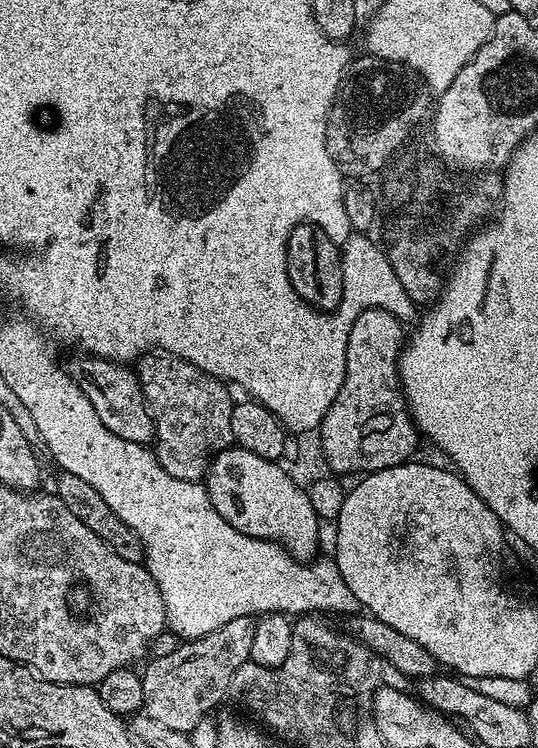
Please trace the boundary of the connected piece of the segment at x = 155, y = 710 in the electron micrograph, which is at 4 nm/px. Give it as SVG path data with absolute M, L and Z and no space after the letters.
M253 617L234 618L234 622L226 622L226 626L202 638L177 643L170 654L152 658L142 668L143 715L155 718L173 730L192 732L202 718L213 715L217 711L215 708L226 700L234 670L250 658L255 633Z

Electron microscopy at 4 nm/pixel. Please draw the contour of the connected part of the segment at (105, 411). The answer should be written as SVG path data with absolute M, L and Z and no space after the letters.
M77 355L77 360L66 364L66 371L76 385L84 391L84 397L94 406L94 414L102 418L102 426L126 442L147 445L153 439L152 416L148 413L148 403L140 389L140 380L131 367L123 363L106 360L102 356Z

